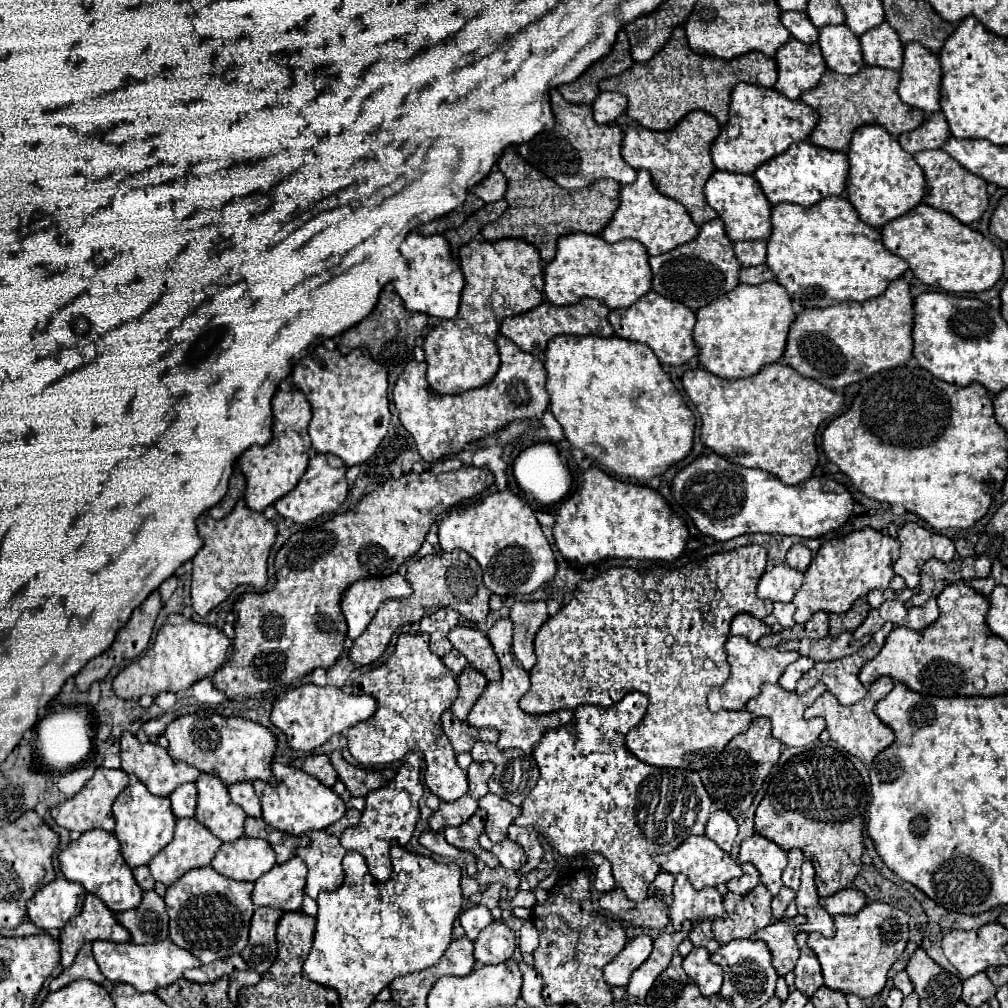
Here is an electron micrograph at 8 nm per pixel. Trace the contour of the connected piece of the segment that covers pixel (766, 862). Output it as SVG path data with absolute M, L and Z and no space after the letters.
M758 832L742 842L738 858L742 862L752 862L758 872L760 880L766 884L766 888L776 896L782 888L782 870L786 868L786 852L778 848L778 844L770 842L768 838L760 836Z

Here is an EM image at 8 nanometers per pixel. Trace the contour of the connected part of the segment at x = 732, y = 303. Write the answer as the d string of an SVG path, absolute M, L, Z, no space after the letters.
M762 282L760 286L738 284L732 292L696 310L694 344L698 348L698 362L722 378L748 378L782 356L792 320L790 296L778 282Z

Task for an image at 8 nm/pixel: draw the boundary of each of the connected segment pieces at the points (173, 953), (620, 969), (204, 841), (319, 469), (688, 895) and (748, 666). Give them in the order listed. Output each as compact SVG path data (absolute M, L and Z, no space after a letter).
M94 940L92 952L94 952L94 960L106 980L110 980L114 984L118 984L118 982L132 984L140 992L154 992L156 988L168 986L168 984L176 982L186 968L200 966L200 960L196 956L178 948L170 940L144 944L144 946L138 946L132 942L116 944L116 942L108 942L108 940Z
M636 936L632 938L624 950L604 966L604 980L610 986L626 986L632 972L650 956L652 952L652 938L650 936Z
M180 818L176 822L174 840L164 850L160 850L160 854L148 864L150 874L154 876L156 882L164 882L166 886L170 886L188 870L192 870L196 866L208 866L220 846L222 846L222 840L218 836L214 836L208 828L204 828L196 818Z
M314 454L296 488L286 496L282 496L280 500L276 500L274 508L282 518L292 520L296 524L306 524L322 514L338 510L340 504L346 500L346 496L348 496L348 480L346 480L344 462L334 454Z
M676 874L674 902L670 908L670 920L674 928L680 928L684 920L696 922L704 918L714 920L724 916L726 916L726 910L722 906L722 896L716 888L694 890L692 884L688 884L684 874Z
M730 636L726 642L726 654L728 654L728 664L730 664L730 676L728 680L720 686L714 688L708 694L708 708L712 712L716 710L742 710L744 704L760 694L762 684L770 682L776 684L782 672L790 662L794 662L792 652L780 652L778 648L760 648L758 644L752 644L750 640L742 640L742 636Z

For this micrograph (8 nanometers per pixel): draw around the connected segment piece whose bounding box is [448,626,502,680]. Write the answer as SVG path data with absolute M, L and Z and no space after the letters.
M456 626L450 632L452 646L464 654L472 668L480 670L488 680L500 680L500 662L494 654L494 648L484 632L470 626Z

